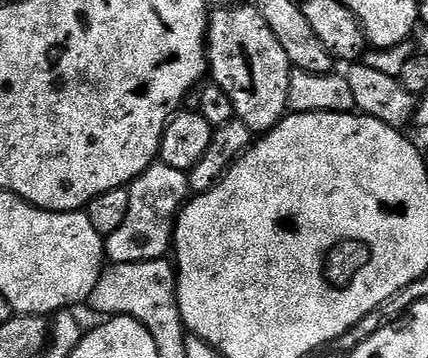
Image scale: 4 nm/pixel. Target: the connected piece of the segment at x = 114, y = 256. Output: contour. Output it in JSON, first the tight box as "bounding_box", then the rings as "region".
{"bounding_box":[105,161,191,263],"region":[[[159,161],[154,162],[129,184],[128,192],[130,206],[125,224],[105,240],[107,258],[112,263],[165,258],[175,238],[176,218],[191,194],[187,172],[173,169]]]}

